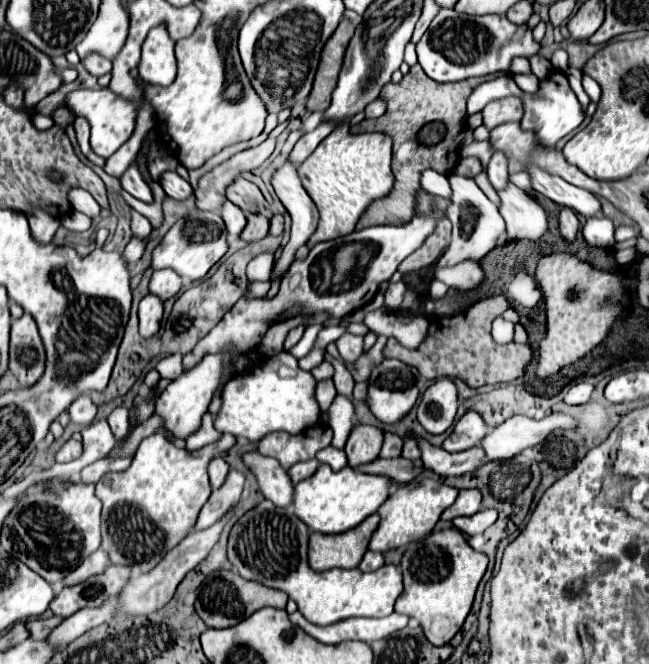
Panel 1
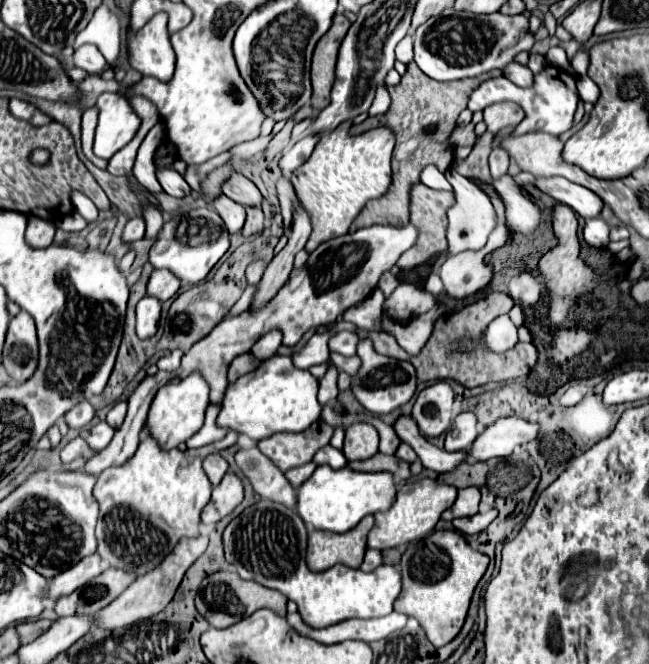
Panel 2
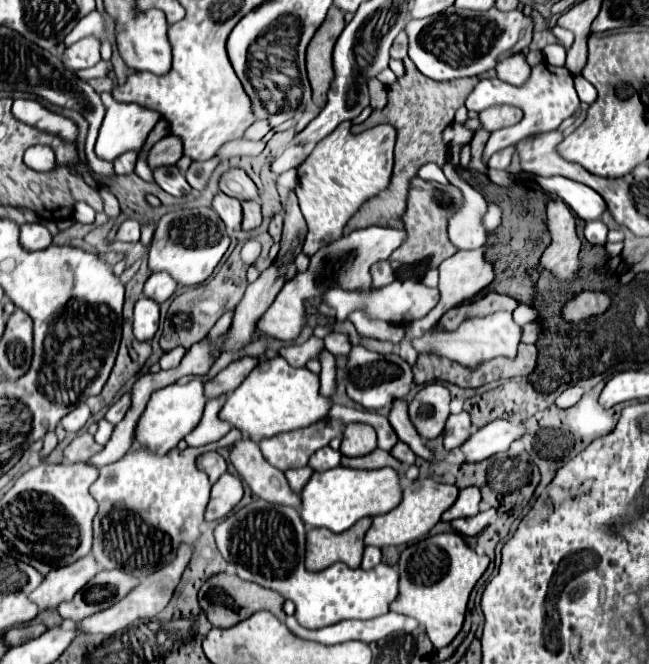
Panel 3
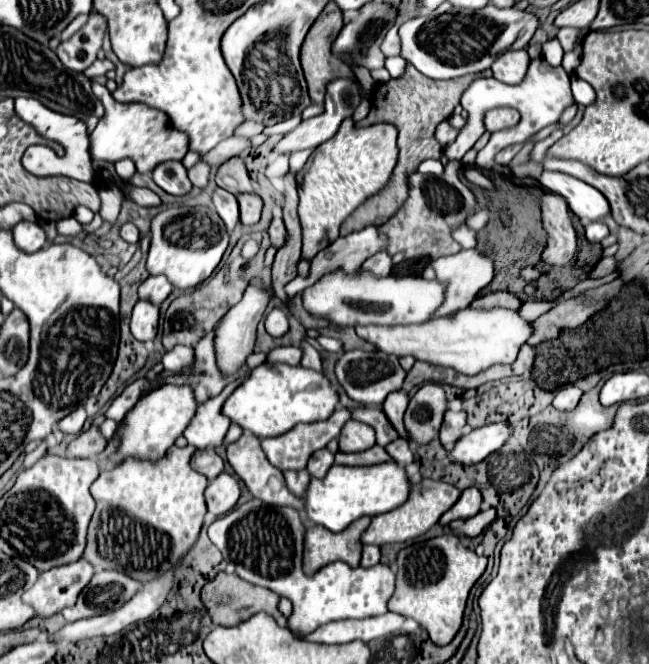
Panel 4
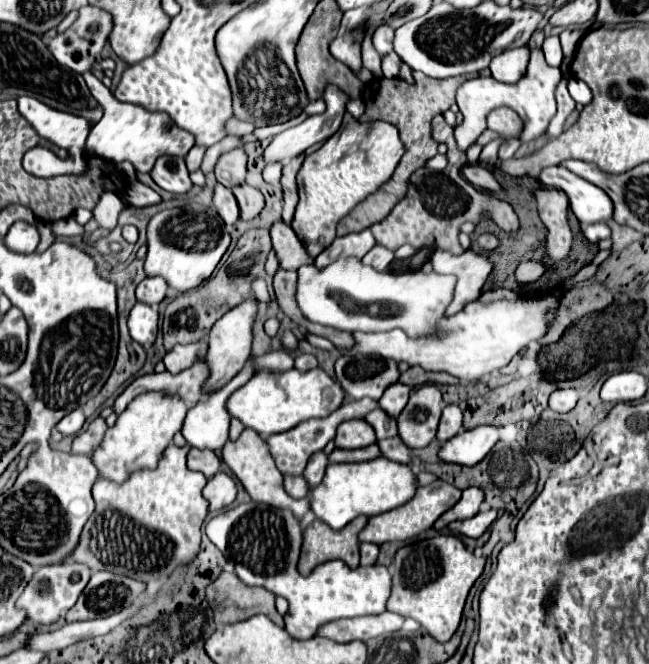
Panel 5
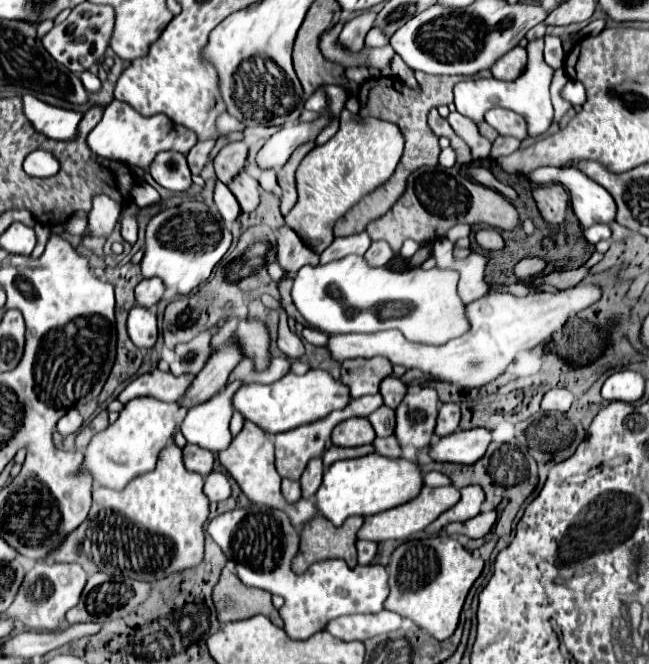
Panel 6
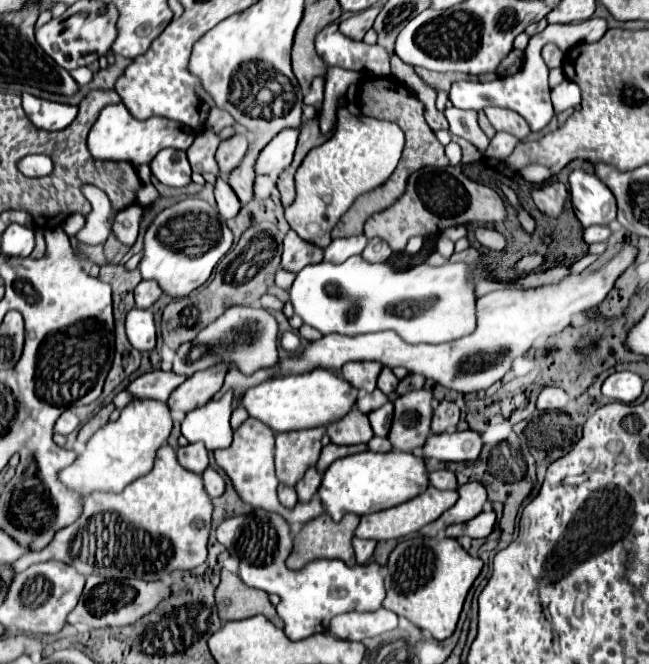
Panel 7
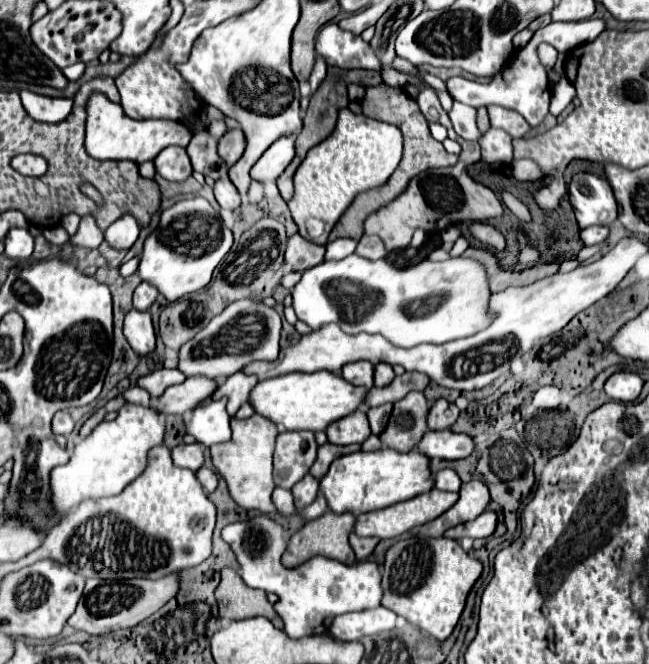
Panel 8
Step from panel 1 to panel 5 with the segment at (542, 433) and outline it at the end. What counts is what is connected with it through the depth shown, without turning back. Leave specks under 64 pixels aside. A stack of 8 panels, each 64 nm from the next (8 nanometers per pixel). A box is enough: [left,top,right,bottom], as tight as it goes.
[440,426,500,466]

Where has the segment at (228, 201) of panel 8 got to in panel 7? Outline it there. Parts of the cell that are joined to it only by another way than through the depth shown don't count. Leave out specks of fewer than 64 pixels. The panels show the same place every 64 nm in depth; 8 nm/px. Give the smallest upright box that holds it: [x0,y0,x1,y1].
[214,178,240,220]

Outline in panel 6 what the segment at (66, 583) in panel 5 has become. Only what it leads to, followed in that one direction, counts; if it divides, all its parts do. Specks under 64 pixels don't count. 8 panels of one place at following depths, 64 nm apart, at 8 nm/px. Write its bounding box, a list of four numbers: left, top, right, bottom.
[4,562,88,630]

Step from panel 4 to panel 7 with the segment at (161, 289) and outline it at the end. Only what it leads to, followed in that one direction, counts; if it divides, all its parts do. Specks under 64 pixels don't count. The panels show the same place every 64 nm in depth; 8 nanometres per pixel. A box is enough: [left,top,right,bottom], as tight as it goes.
[134,280,162,308]

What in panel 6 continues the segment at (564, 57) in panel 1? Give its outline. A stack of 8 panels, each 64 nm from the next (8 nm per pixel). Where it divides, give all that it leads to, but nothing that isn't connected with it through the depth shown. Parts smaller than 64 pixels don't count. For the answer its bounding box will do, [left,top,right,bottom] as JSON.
[544,36,564,68]

